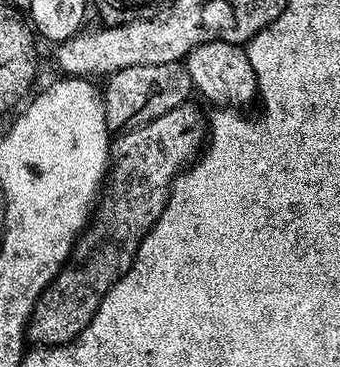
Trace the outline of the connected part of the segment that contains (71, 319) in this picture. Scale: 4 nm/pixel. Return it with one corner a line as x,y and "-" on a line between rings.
187,101
176,109
156,117
151,123
119,134
113,140
110,148
112,162
108,167
108,182
97,200
96,218
79,235
65,267
40,293
26,323
26,339
32,341
31,344
39,347
59,347
62,343
71,343
90,324
100,301
110,292
116,280
134,264
134,258
144,237
158,224
158,218
160,213
164,213
166,201
170,198
170,188
173,187
175,179
201,156
207,139
207,116
205,114
202,116
201,109
194,101

